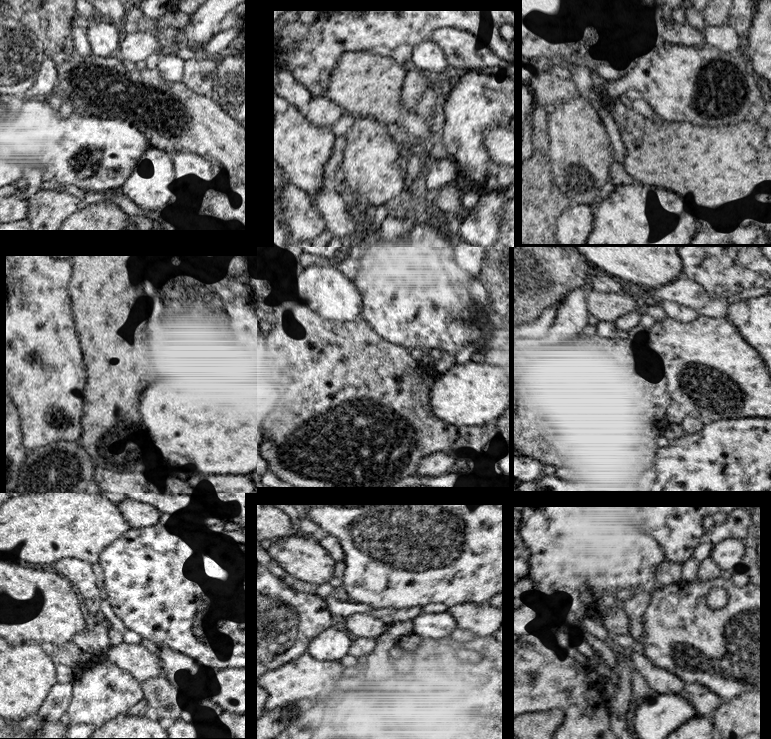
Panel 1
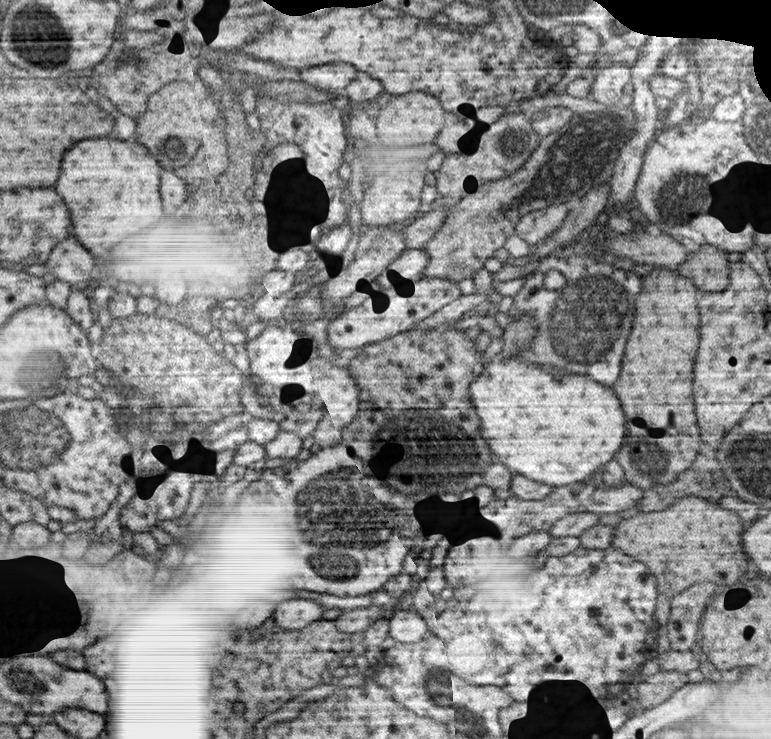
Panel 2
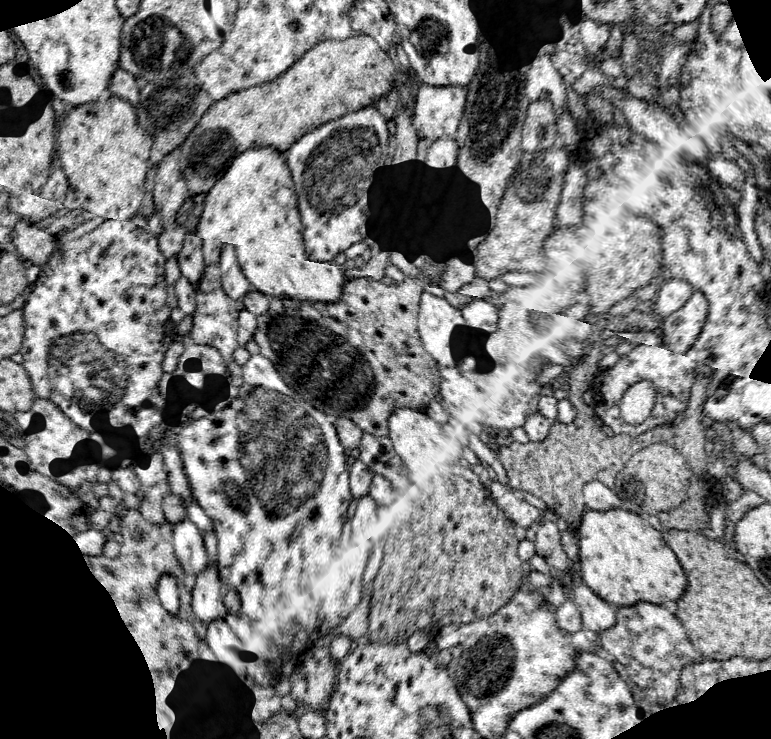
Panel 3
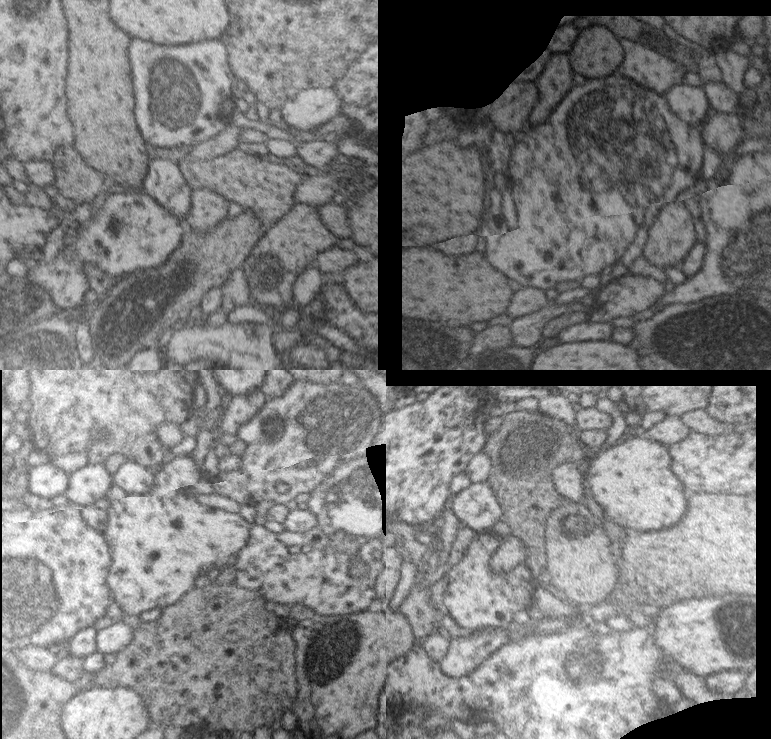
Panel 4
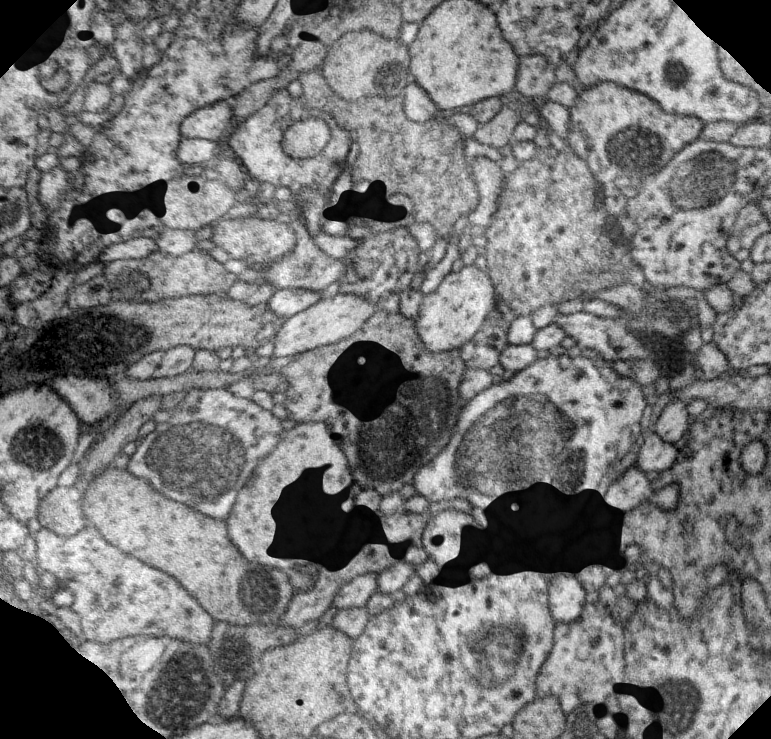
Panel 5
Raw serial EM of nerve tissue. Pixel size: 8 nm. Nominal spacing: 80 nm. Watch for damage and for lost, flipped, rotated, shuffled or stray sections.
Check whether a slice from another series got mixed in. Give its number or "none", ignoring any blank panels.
none

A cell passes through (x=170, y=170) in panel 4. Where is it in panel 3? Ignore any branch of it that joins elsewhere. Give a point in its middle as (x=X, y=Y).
(x=435, y=112)

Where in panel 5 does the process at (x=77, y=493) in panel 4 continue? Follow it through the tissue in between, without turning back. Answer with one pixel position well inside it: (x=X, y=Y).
(x=655, y=454)

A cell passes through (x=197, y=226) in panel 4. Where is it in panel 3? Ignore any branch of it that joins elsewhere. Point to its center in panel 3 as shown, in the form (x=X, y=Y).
(x=440, y=159)

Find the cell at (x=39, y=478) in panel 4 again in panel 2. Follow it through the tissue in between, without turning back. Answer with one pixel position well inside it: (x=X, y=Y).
(x=296, y=615)

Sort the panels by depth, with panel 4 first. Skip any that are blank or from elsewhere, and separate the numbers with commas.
4, 1, 3, 5, 2

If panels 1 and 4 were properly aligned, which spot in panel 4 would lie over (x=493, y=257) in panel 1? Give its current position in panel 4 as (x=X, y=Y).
(x=501, y=457)

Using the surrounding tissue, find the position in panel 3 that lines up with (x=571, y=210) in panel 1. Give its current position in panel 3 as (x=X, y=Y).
(x=607, y=493)

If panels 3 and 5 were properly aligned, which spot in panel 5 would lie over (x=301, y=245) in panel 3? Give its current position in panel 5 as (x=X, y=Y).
(x=283, y=449)

